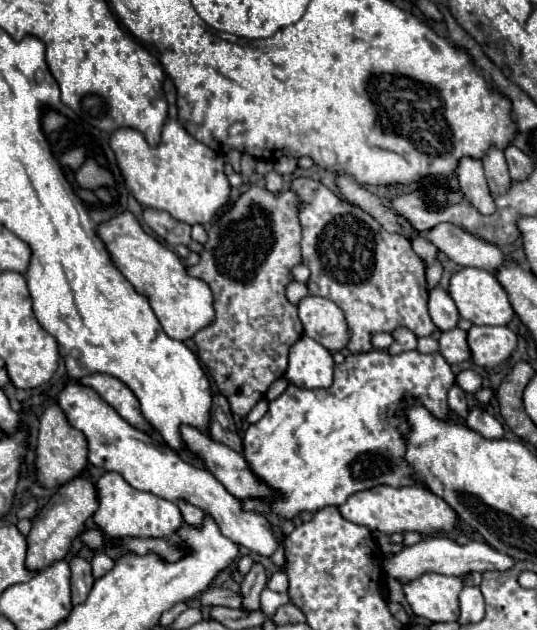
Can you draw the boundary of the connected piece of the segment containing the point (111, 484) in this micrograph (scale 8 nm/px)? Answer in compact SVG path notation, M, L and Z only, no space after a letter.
M108 472L96 482L98 488L98 510L94 512L96 526L110 538L166 538L178 532L182 526L180 508L174 502L168 502L150 492L140 492L132 488L118 472Z

